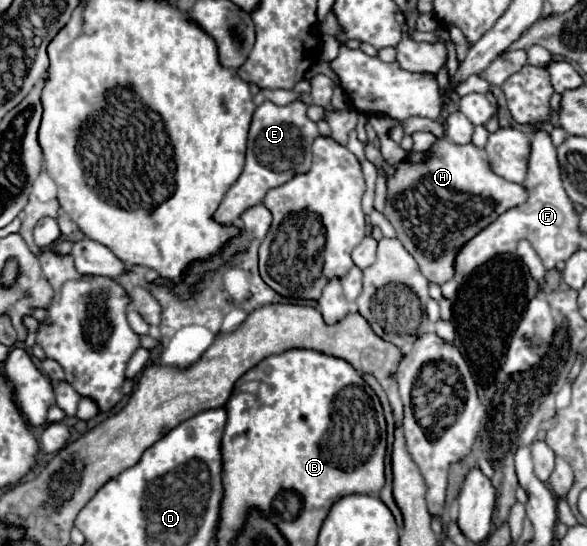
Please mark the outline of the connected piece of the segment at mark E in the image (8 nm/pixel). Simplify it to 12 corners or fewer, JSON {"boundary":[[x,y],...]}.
{"boundary":[[294,101],[256,107],[246,167],[214,219],[234,223],[306,173],[316,123]]}

